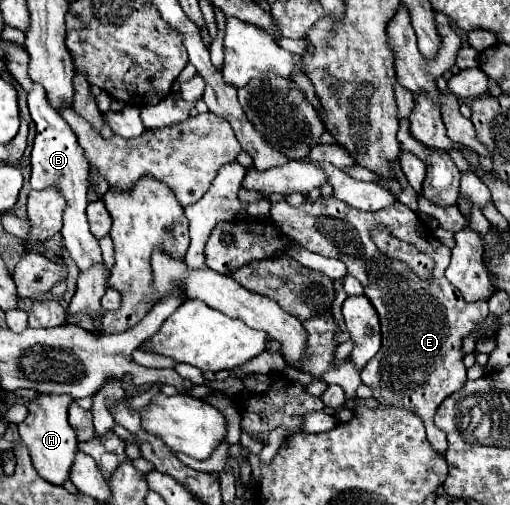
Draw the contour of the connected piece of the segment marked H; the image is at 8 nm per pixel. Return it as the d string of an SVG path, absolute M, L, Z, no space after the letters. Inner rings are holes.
M36 394L28 404L28 416L22 424L18 424L20 438L28 446L32 464L38 470L38 474L48 480L50 484L62 484L70 476L70 466L74 460L74 454L78 450L76 434L72 432L68 424L68 408L74 400L66 394Z

